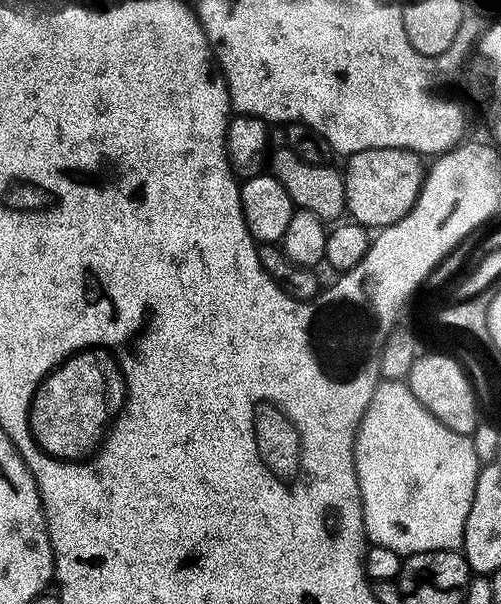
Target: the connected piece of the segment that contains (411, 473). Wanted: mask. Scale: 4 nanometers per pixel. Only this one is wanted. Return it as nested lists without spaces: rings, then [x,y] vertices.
[[[386,379],[376,383],[354,442],[364,537],[370,545],[387,548],[400,556],[460,549],[480,467],[471,437],[457,434],[429,414],[404,381]]]

